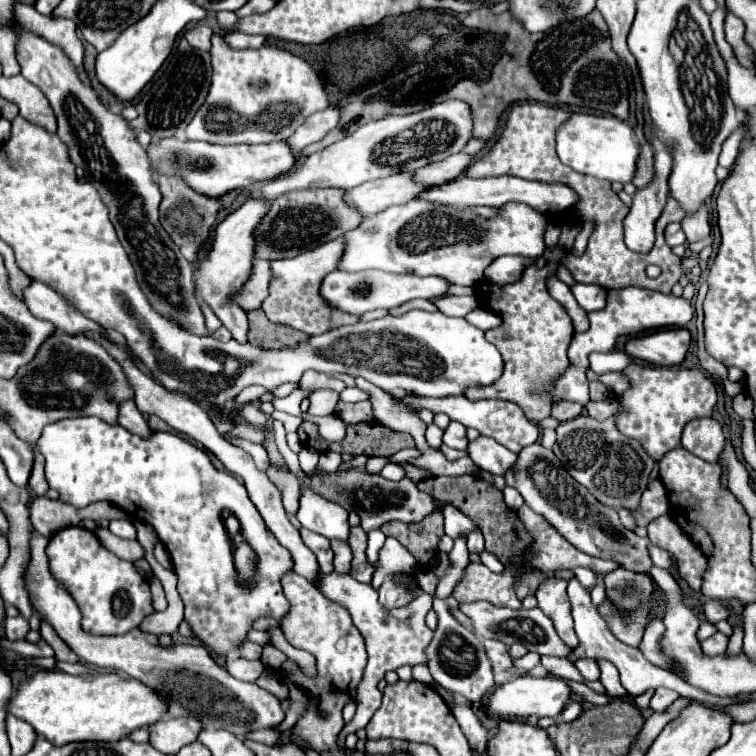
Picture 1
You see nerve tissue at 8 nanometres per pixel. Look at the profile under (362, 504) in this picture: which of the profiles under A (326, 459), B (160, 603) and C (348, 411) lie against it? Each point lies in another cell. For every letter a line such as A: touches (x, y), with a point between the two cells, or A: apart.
A: touches (326, 473)
B: apart
C: apart

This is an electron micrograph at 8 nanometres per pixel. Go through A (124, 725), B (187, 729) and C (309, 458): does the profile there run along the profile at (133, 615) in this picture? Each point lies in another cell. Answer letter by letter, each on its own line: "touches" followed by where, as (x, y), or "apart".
A: apart
B: apart
C: apart

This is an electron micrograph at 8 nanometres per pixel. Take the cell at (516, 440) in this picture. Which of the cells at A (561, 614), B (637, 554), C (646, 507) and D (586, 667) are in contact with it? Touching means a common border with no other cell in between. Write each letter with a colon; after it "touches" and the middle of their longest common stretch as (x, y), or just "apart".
A: apart
B: touches (527, 445)
C: apart
D: apart

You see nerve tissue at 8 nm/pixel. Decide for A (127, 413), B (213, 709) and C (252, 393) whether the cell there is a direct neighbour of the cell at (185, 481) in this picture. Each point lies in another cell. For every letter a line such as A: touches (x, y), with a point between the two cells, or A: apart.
A: touches (133, 433)
B: touches (207, 647)
C: apart

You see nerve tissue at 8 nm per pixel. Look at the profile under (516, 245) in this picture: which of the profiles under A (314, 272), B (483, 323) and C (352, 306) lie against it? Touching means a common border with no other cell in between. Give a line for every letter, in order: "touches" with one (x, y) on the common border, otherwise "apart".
A: touches (341, 253)
B: apart
C: touches (396, 273)

